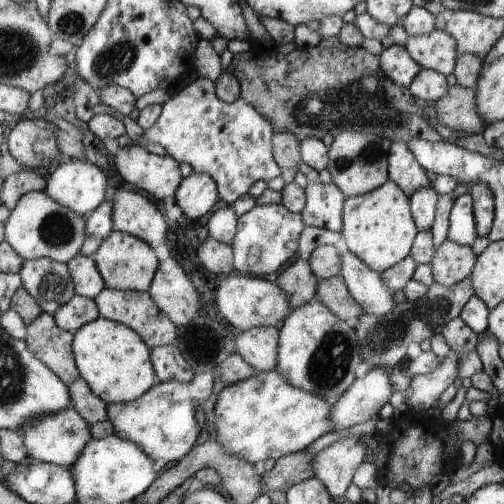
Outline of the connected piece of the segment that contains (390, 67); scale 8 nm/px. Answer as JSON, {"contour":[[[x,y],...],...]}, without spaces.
{"contour":[[[391,45],[379,54],[380,66],[392,82],[407,87],[421,72],[421,66],[402,45]]]}

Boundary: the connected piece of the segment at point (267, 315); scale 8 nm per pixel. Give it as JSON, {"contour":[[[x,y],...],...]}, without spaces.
{"contour":[[[230,274],[215,288],[214,302],[224,320],[239,332],[266,325],[275,326],[278,320],[291,313],[288,294],[276,283],[252,275]]]}

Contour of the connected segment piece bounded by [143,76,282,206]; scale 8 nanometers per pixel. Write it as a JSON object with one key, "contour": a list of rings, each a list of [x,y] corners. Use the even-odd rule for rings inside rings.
{"contour":[[[199,76],[170,96],[162,105],[158,120],[144,131],[143,138],[145,138],[145,142],[160,144],[166,150],[167,155],[175,158],[179,163],[190,164],[197,173],[211,175],[218,186],[220,203],[230,206],[240,197],[243,197],[254,182],[264,180],[268,183],[268,180],[281,175],[282,169],[272,158],[271,138],[274,131],[272,130],[272,123],[264,118],[264,115],[261,115],[250,103],[240,97],[234,102],[225,103],[216,94],[215,83],[208,78]]]}

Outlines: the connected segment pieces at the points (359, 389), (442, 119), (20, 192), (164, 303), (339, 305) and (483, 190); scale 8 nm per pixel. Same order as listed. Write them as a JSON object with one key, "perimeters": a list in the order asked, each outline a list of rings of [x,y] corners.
{"perimeters":[[[[380,367],[370,368],[364,378],[358,378],[348,388],[347,392],[332,404],[335,423],[332,431],[340,432],[350,426],[368,422],[372,418],[378,418],[379,410],[386,404],[392,392],[390,386],[390,374],[392,370]]],[[[458,84],[450,86],[447,93],[435,102],[435,115],[440,124],[453,131],[464,130],[468,134],[482,132],[488,124],[476,112],[476,89]]],[[[28,169],[8,175],[1,190],[1,204],[12,210],[27,192],[43,191],[46,185],[46,176]]],[[[166,254],[147,293],[177,327],[186,326],[200,310],[200,296],[196,288],[180,264]]],[[[338,275],[319,280],[317,294],[320,296],[320,302],[344,322],[352,318],[360,318],[364,314],[363,308],[350,296],[348,287]]],[[[483,182],[472,183],[469,193],[473,198],[473,215],[478,237],[486,238],[495,217],[495,198],[492,189]]]]}

